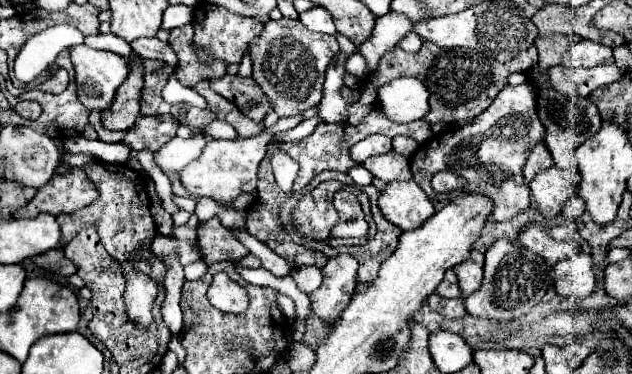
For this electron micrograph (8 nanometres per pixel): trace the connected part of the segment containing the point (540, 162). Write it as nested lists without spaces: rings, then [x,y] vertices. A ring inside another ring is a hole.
[[[537,142],[537,146],[531,150],[531,154],[529,154],[529,158],[527,158],[525,166],[523,166],[523,176],[525,176],[527,182],[531,182],[539,170],[545,170],[549,166],[553,166],[551,154],[545,148],[543,142]]]

